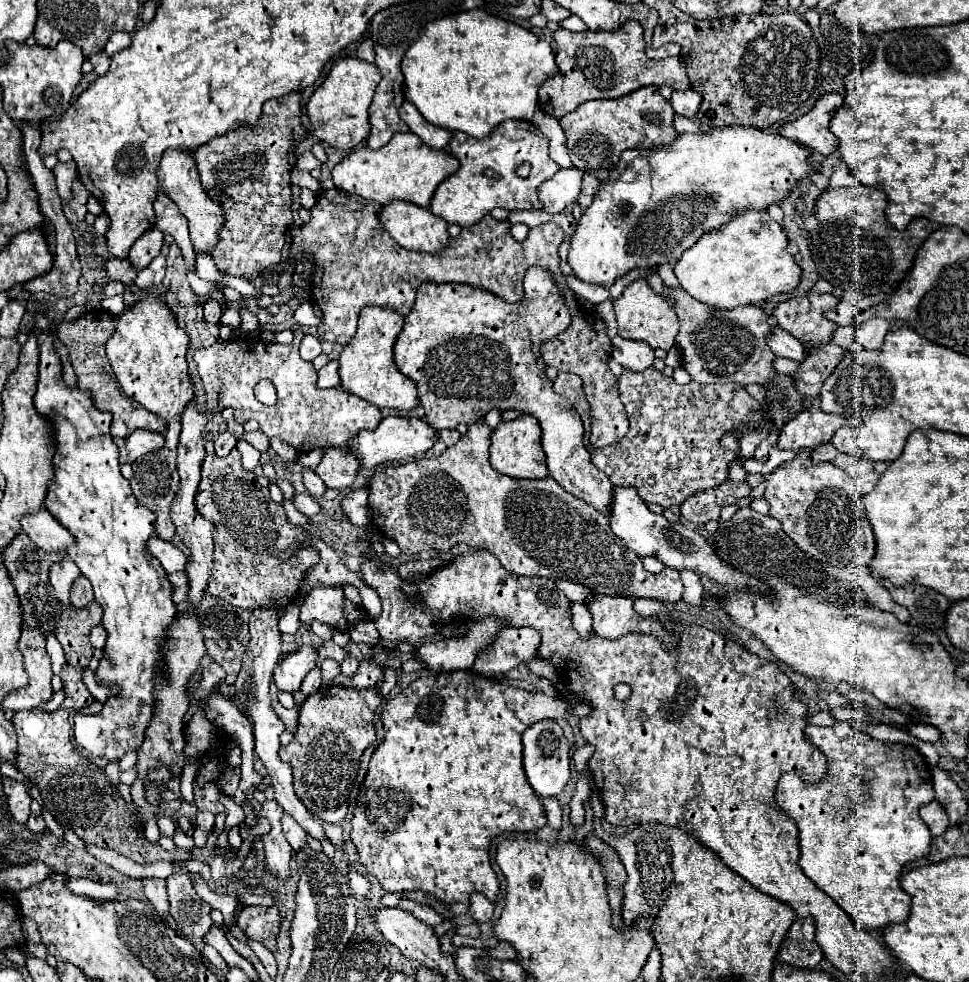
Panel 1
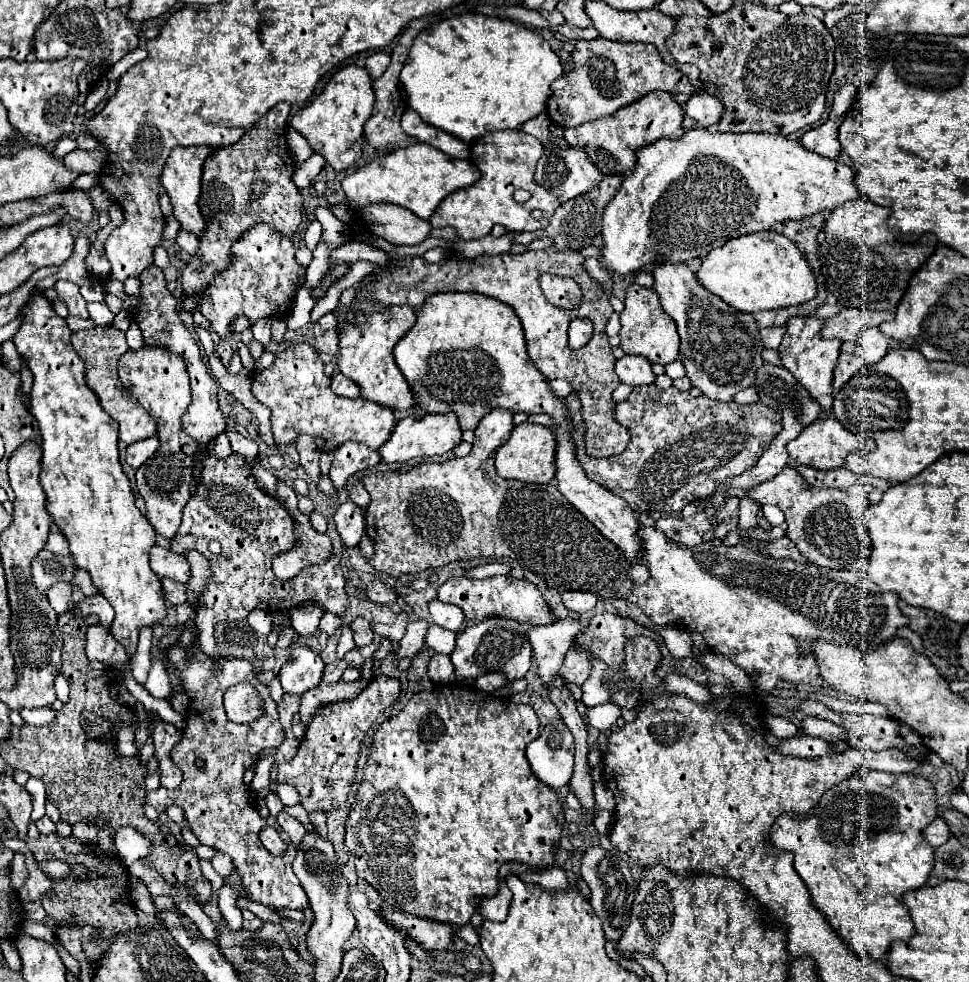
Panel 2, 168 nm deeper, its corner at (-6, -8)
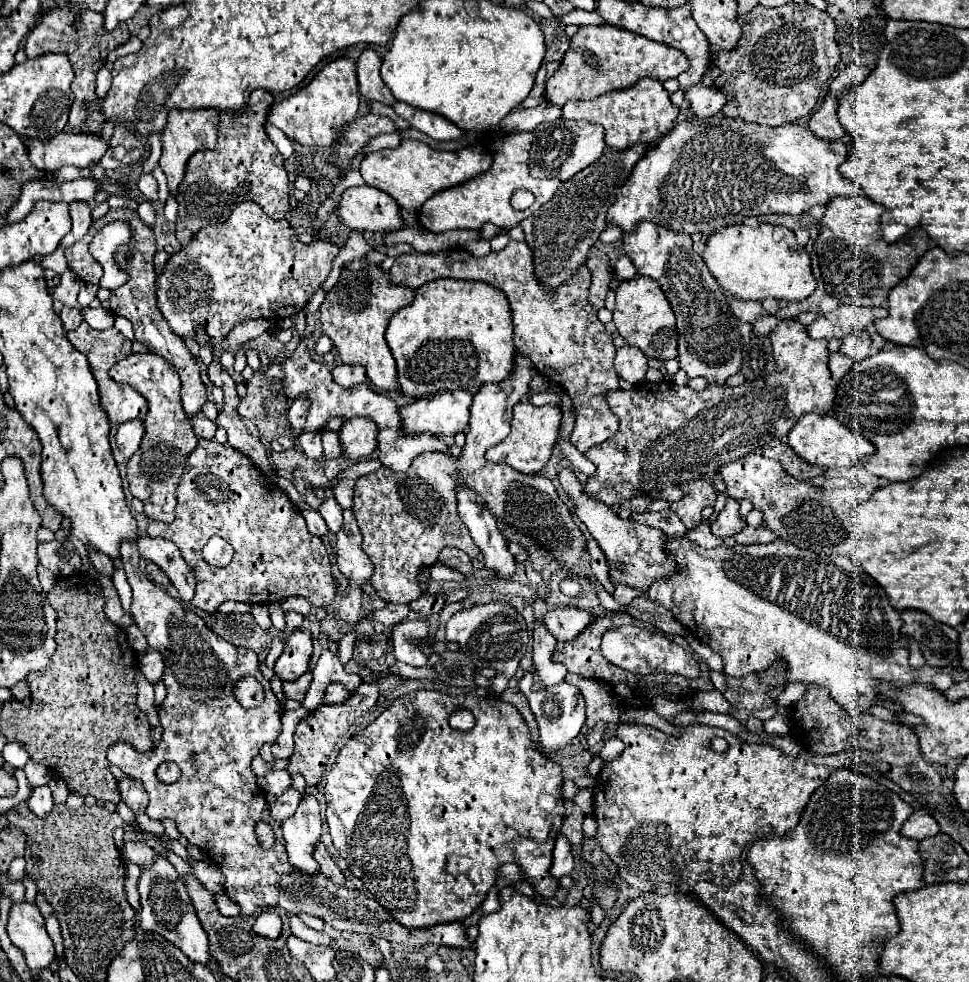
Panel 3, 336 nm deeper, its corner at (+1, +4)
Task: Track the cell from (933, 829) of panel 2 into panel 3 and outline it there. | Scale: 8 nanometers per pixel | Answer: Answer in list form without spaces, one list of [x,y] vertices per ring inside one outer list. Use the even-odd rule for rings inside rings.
[[[915,810],[901,826],[903,836],[913,840],[923,840],[927,836],[935,836],[939,832],[937,820],[927,810]]]

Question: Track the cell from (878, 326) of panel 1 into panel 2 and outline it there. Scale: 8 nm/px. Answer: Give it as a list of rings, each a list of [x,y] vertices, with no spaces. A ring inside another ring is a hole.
[[[868,328],[856,340],[854,354],[860,356],[868,366],[872,366],[888,354],[888,338],[878,328]]]

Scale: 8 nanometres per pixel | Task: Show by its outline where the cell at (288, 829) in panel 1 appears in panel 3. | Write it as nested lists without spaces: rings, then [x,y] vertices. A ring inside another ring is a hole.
[[[291,786],[291,788],[289,788],[287,792],[283,792],[283,794],[277,798],[277,802],[271,806],[271,818],[277,820],[277,822],[283,822],[283,820],[291,818],[291,816],[295,814],[299,802],[301,802],[301,794]]]

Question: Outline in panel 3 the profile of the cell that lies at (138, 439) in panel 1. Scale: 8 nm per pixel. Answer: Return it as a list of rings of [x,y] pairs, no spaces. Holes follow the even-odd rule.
[[[129,420],[119,426],[115,438],[117,438],[117,446],[125,458],[129,458],[133,452],[137,452],[143,432],[145,432],[145,428],[143,428],[141,420]]]

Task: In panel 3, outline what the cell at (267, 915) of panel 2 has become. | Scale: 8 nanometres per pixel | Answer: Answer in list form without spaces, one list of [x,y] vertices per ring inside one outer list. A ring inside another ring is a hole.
[[[291,914],[289,916],[289,926],[291,926],[291,930],[293,930],[293,934],[297,936],[297,938],[301,938],[301,940],[305,940],[305,942],[311,942],[311,944],[321,944],[321,946],[331,946],[331,948],[335,948],[335,950],[339,950],[339,946],[329,938],[329,936],[325,936],[323,932],[317,932],[317,930],[313,930],[313,928],[309,928],[309,926],[305,926],[295,914]]]

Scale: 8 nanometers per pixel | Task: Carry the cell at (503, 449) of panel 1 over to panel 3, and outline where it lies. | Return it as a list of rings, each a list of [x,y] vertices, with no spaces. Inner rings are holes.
[[[519,402],[513,408],[513,420],[511,420],[511,432],[505,440],[501,440],[499,444],[491,446],[485,452],[485,458],[489,462],[499,462],[499,464],[507,464],[517,472],[523,474],[535,474],[539,472],[551,458],[551,450],[555,446],[555,440],[559,436],[559,428],[561,428],[561,408],[559,406],[533,406],[531,402]]]

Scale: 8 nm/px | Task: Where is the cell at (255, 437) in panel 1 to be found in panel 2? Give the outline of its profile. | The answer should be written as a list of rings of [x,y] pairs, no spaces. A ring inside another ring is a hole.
[[[226,430],[226,436],[230,440],[230,446],[236,454],[246,456],[246,458],[256,458],[258,454],[258,444],[254,440],[250,440],[248,436],[236,432],[236,430]]]

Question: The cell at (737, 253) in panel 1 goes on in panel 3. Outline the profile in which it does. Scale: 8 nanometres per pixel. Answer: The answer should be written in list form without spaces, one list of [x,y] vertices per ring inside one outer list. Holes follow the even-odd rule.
[[[765,222],[755,228],[745,224],[727,226],[707,240],[701,258],[719,286],[739,300],[803,300],[817,288],[809,254],[797,244],[793,232],[783,226]]]

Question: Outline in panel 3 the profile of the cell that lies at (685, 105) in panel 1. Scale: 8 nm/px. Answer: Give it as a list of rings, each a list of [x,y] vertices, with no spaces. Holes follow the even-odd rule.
[[[693,84],[685,90],[685,100],[697,118],[709,118],[725,106],[725,96],[715,88],[705,88],[703,84]]]

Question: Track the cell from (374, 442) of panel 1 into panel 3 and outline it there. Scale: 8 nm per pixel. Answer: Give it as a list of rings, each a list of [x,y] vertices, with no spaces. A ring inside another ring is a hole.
[[[455,390],[455,392],[437,392],[431,398],[421,398],[409,406],[399,408],[401,414],[401,432],[403,436],[419,436],[429,432],[433,436],[451,436],[463,432],[469,422],[473,394]]]

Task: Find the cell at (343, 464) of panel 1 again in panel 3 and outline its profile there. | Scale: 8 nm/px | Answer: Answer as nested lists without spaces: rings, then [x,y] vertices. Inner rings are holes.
[[[355,418],[343,422],[339,430],[339,442],[343,448],[343,458],[365,458],[377,448],[377,432],[371,420]]]

